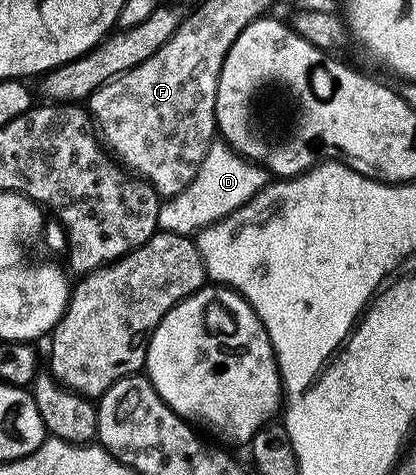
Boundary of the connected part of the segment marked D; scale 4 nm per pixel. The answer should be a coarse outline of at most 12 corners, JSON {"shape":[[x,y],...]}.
{"shape":[[223,141],[187,187],[162,200],[158,228],[193,235],[270,182]]}

